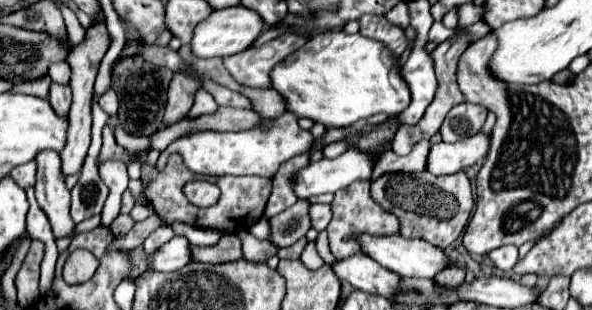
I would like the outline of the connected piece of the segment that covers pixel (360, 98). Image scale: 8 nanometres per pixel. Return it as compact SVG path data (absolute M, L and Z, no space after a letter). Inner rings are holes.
M323 32L313 36L303 48L277 64L271 72L273 88L287 100L287 110L295 116L311 118L327 128L349 128L357 120L375 114L401 114L411 92L401 76L399 58L379 40L359 34Z

